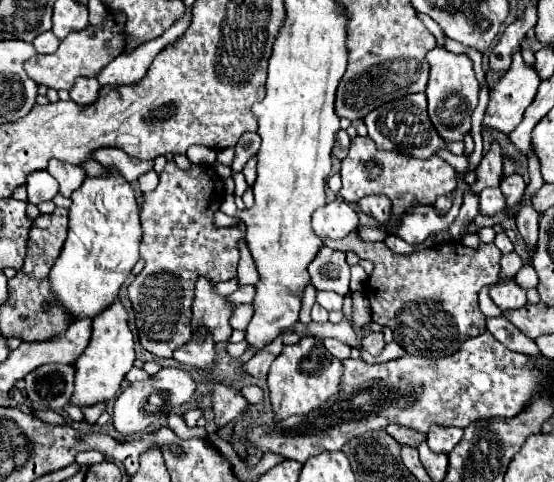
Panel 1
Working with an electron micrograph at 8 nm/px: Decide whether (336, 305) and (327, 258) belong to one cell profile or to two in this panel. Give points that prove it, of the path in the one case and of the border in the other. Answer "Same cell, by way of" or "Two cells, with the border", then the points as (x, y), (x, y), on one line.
Two cells, with the border (317, 290), (333, 291), (338, 295), (344, 296)

